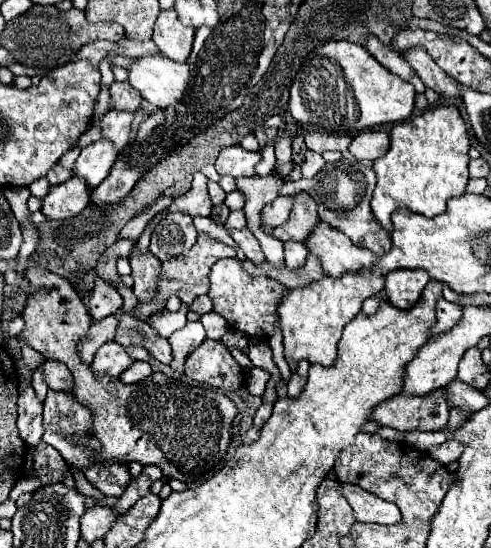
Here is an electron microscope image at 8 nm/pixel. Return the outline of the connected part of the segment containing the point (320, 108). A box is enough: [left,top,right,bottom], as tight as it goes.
[289,41,415,133]

